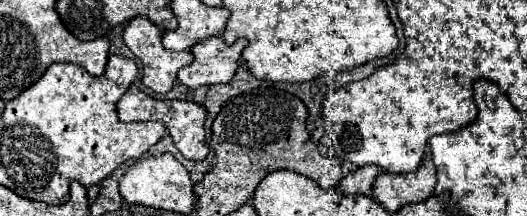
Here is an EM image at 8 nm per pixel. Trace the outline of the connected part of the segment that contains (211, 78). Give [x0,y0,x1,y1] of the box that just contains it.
[178,37,244,89]

